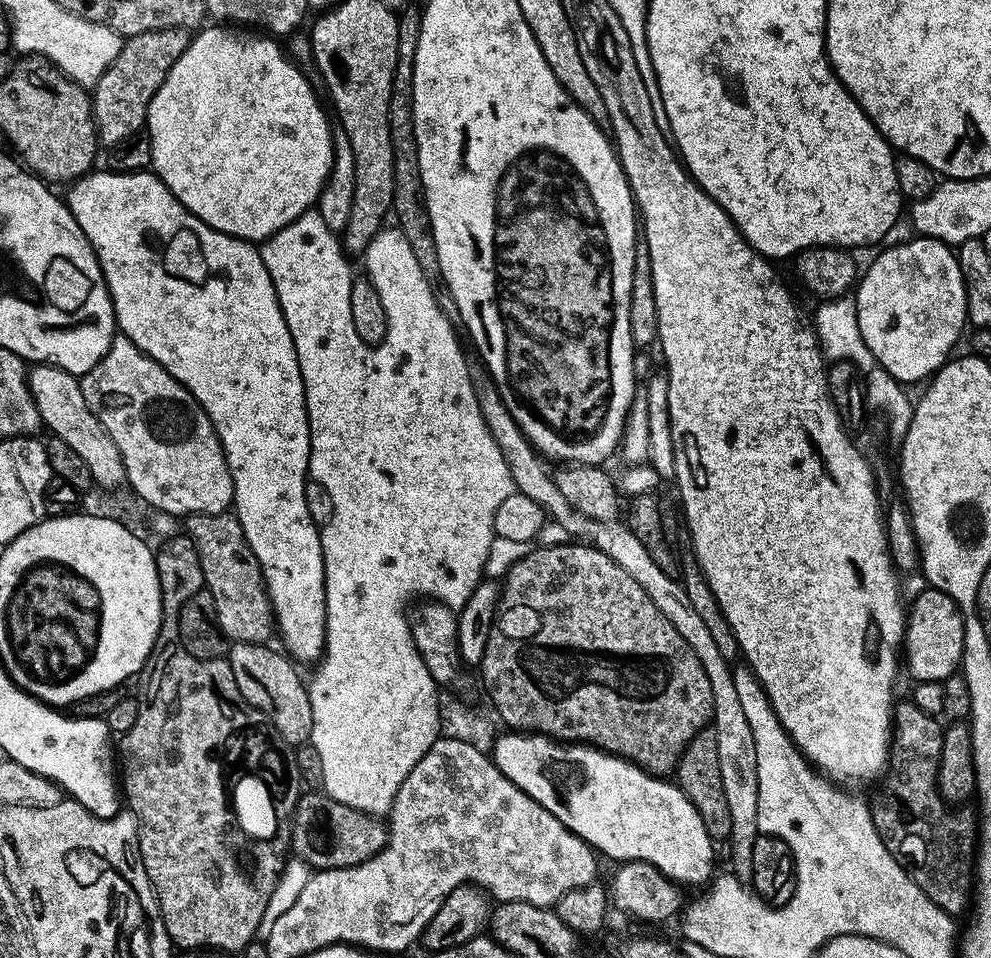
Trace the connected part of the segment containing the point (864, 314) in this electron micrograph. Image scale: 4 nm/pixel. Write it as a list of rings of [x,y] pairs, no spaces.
[[[917,235],[916,240],[896,244],[888,248],[868,269],[863,269],[854,288],[858,330],[862,330],[862,340],[874,356],[912,356],[914,350],[930,350],[930,342],[940,348],[940,336],[954,334],[958,324],[967,325],[967,286],[964,284],[957,253],[942,240],[933,236]]]

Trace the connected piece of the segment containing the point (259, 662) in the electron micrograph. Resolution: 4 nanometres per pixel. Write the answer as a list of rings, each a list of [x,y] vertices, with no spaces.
[[[233,643],[226,659],[234,670],[234,682],[238,682],[242,698],[246,698],[250,706],[254,706],[270,721],[276,735],[289,746],[300,744],[303,740],[305,743],[312,733],[312,711],[305,681],[300,681],[296,673],[297,665],[283,651],[275,652],[268,644]]]

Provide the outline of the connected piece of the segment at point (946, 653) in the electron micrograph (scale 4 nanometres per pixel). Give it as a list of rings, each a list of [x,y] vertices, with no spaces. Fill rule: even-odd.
[[[928,586],[918,593],[907,609],[907,628],[902,645],[903,655],[908,655],[908,668],[913,681],[938,680],[943,682],[947,676],[959,669],[964,653],[964,613],[942,590]]]

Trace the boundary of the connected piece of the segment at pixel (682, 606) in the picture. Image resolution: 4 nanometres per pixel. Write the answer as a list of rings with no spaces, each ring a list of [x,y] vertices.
[[[483,367],[472,368],[472,384],[475,387],[475,397],[478,398],[479,409],[486,420],[487,428],[491,436],[498,442],[498,446],[504,452],[507,466],[511,471],[513,487],[517,493],[524,494],[536,501],[541,507],[550,513],[555,522],[573,539],[581,543],[589,543],[592,547],[606,554],[608,558],[616,562],[622,570],[626,570],[630,578],[637,582],[638,586],[649,595],[662,610],[662,614],[686,638],[690,650],[698,654],[702,662],[702,670],[706,670],[706,678],[710,678],[712,687],[712,719],[710,721],[710,736],[716,741],[716,761],[718,770],[722,774],[722,786],[726,790],[726,802],[730,802],[730,822],[732,823],[732,872],[741,880],[745,886],[752,883],[752,867],[754,866],[754,842],[758,835],[756,831],[756,819],[758,818],[758,790],[756,789],[756,757],[752,755],[752,738],[750,726],[743,713],[741,701],[734,686],[731,665],[722,658],[709,627],[702,622],[701,615],[694,610],[693,603],[687,597],[683,583],[677,577],[666,574],[652,561],[648,550],[632,534],[628,526],[620,520],[598,520],[582,514],[581,511],[562,494],[561,490],[552,480],[549,469],[545,469],[541,463],[539,453],[532,447],[513,416],[508,410],[500,392],[497,390]]]

